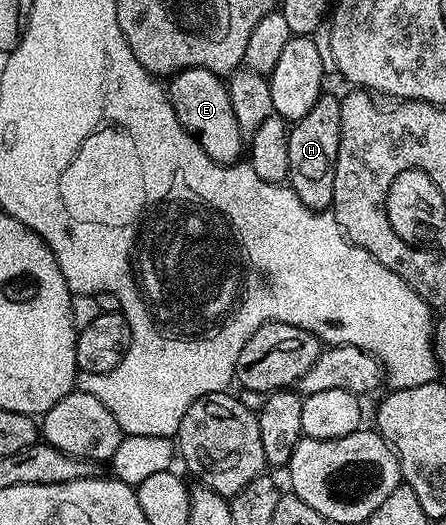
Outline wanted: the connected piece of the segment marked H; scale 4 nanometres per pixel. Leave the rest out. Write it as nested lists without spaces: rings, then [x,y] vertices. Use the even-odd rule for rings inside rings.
[[[324,93],[317,105],[305,113],[305,117],[294,120],[287,132],[289,145],[289,186],[309,209],[325,211],[333,201],[333,177],[337,165],[337,149],[341,145],[340,96]]]

